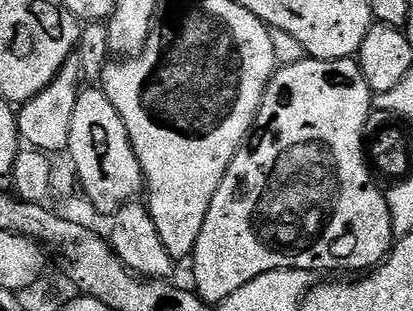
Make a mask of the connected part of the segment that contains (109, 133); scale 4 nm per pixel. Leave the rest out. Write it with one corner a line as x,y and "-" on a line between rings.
88,87
92,88
83,89
80,92
78,103
74,105
74,118
70,121
70,142
66,152
67,155
72,155
72,164
76,167
77,178
80,179
81,190
79,191
82,196
89,199
98,211
114,213
124,204
135,201
139,197
136,196
139,192
141,195
142,189
145,187
144,171
134,154
134,146
130,142
126,126
118,114
118,110
114,110
103,87

